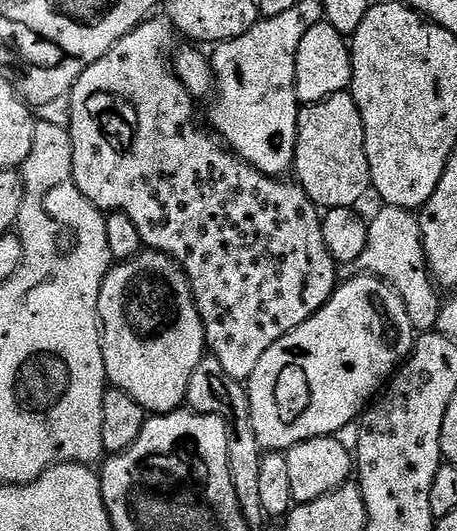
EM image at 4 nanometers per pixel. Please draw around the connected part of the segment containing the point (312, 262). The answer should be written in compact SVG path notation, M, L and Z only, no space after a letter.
M151 17L134 31L127 33L119 43L112 45L112 49L108 49L108 53L104 53L104 57L100 57L100 61L88 65L88 69L84 69L81 77L74 82L74 87L68 96L72 177L76 181L76 189L80 189L80 193L84 193L84 197L88 197L88 201L92 201L92 205L99 211L103 213L120 211L128 217L128 221L132 221L132 225L136 225L136 233L140 233L143 248L159 251L162 255L169 255L177 261L179 267L186 272L186 280L190 282L190 292L194 295L194 304L206 334L207 352L216 361L220 361L220 366L224 369L224 373L228 373L228 377L239 381L249 381L256 365L260 365L260 357L264 357L264 353L268 353L268 349L272 349L272 345L276 345L280 337L304 325L308 317L315 315L329 301L339 282L338 267L324 245L319 208L310 202L304 188L297 182L285 183L287 181L285 178L265 175L254 167L249 167L205 126L204 128L198 127L198 119L194 116L196 101L178 80L173 66L168 62L168 55L162 52L170 43L171 24L159 19Z

